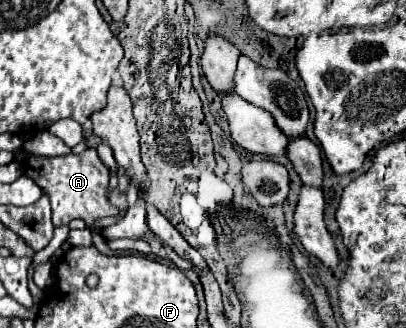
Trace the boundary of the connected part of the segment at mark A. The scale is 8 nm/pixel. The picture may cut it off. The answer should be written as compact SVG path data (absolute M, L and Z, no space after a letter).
M87 148L81 154L67 154L61 158L45 158L32 155L24 167L24 174L33 178L51 200L52 222L55 226L69 224L73 218L83 218L87 226L99 216L115 216L119 210L107 202L109 170L97 156L95 148Z

